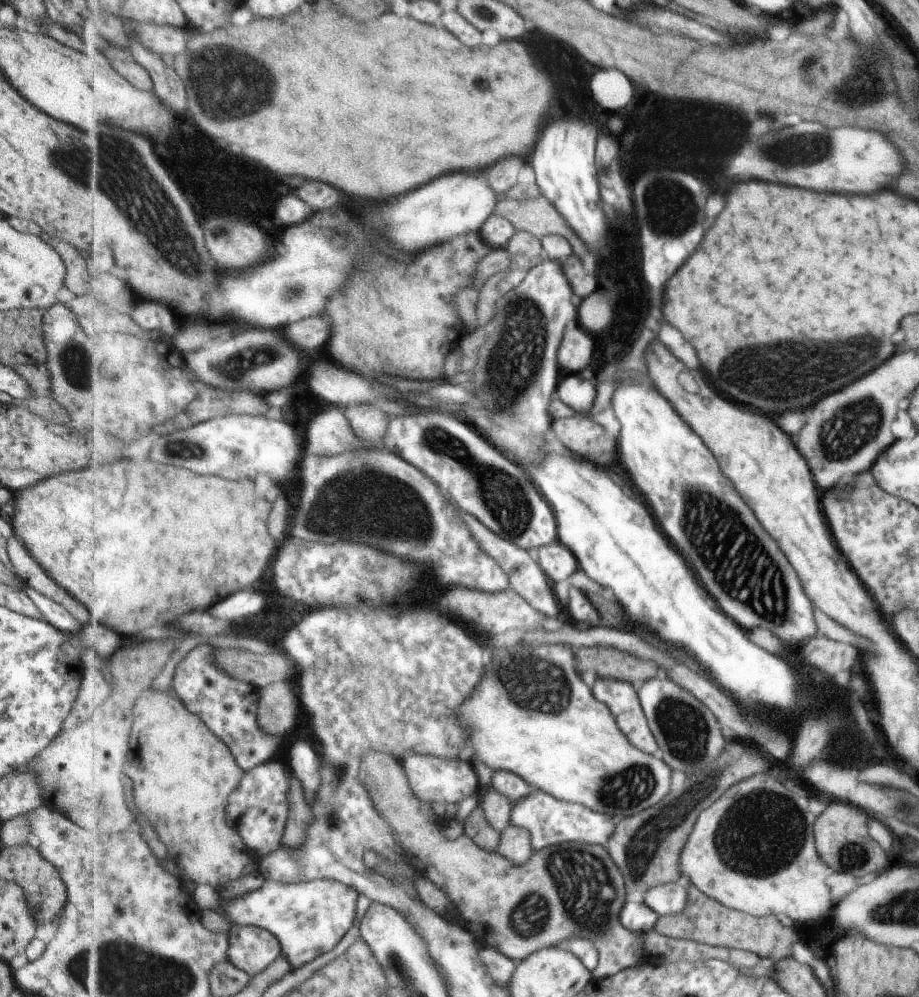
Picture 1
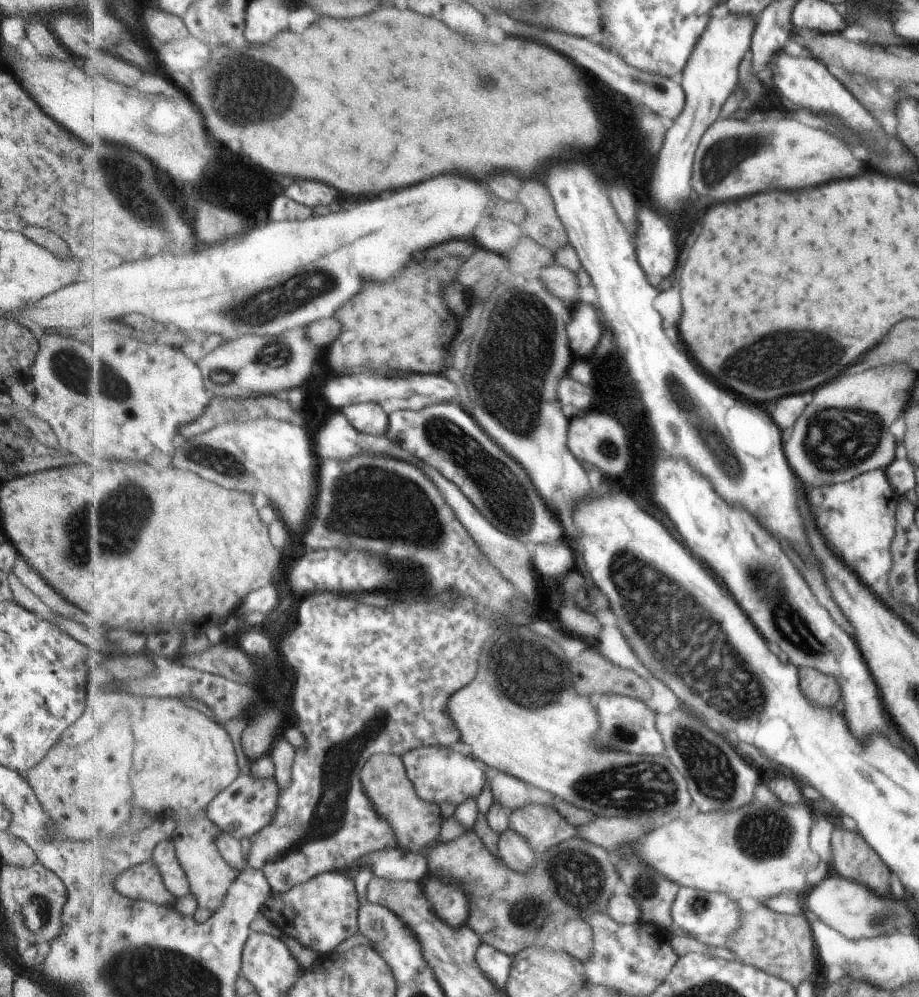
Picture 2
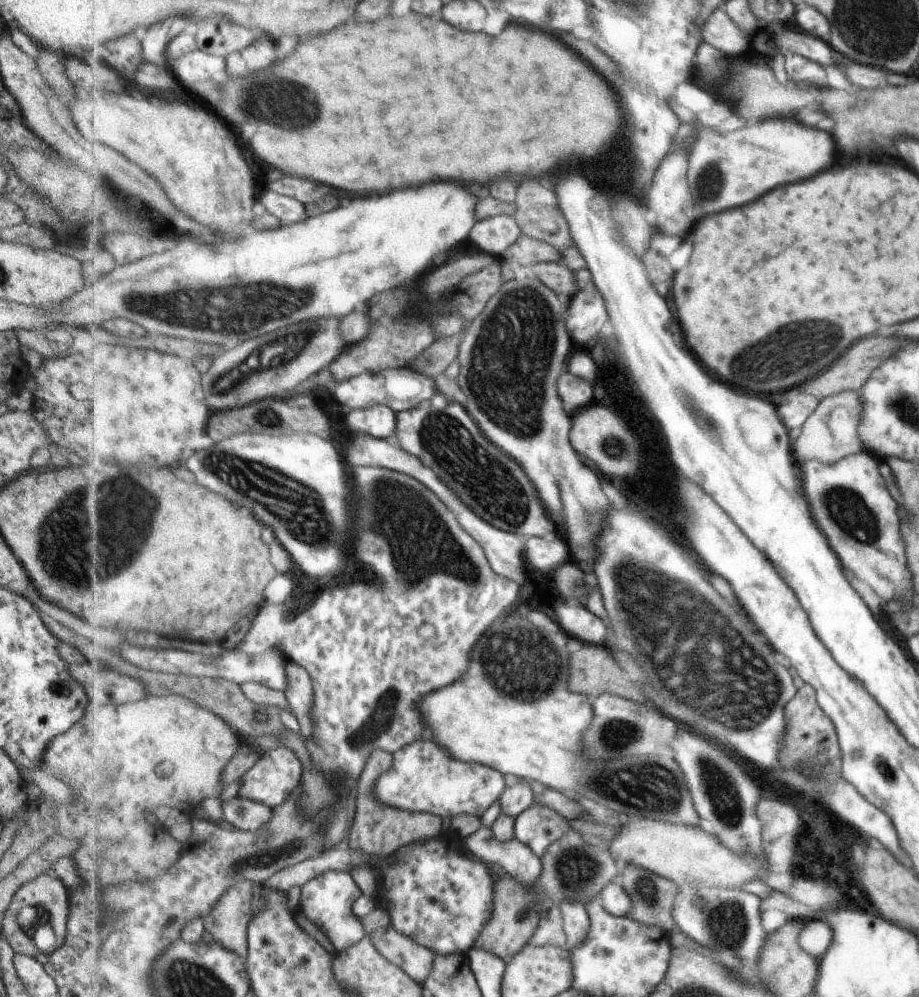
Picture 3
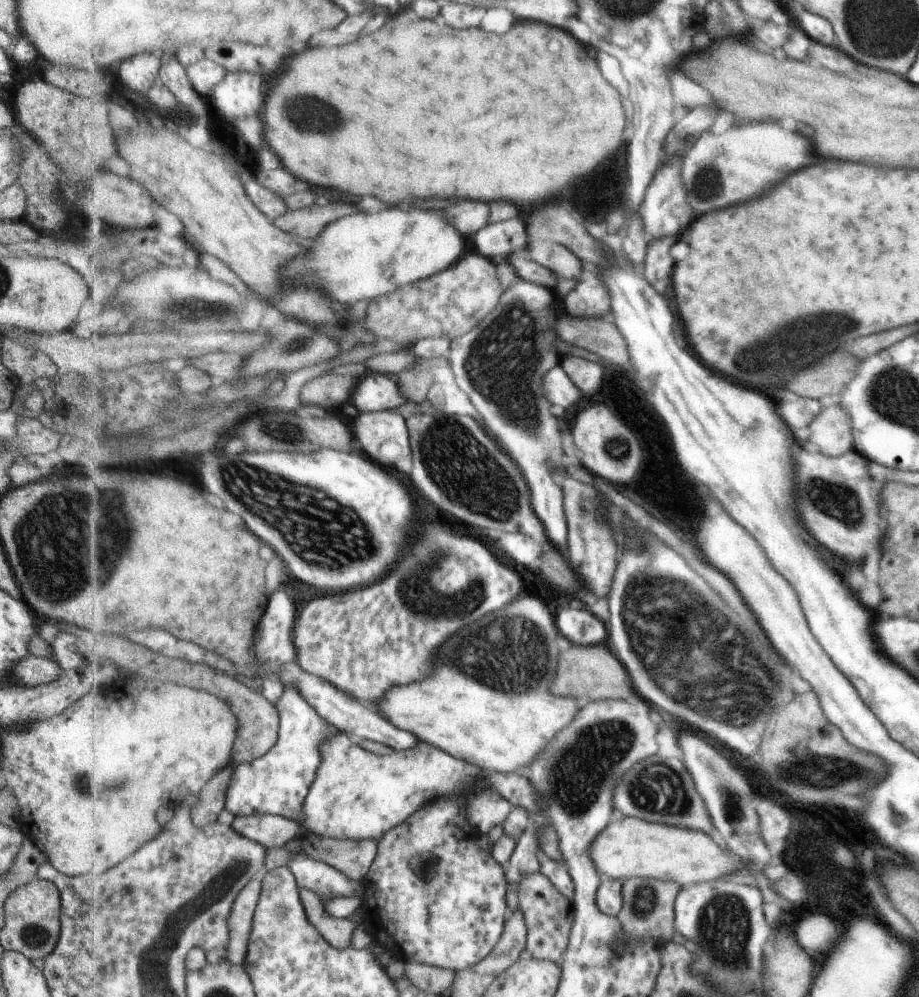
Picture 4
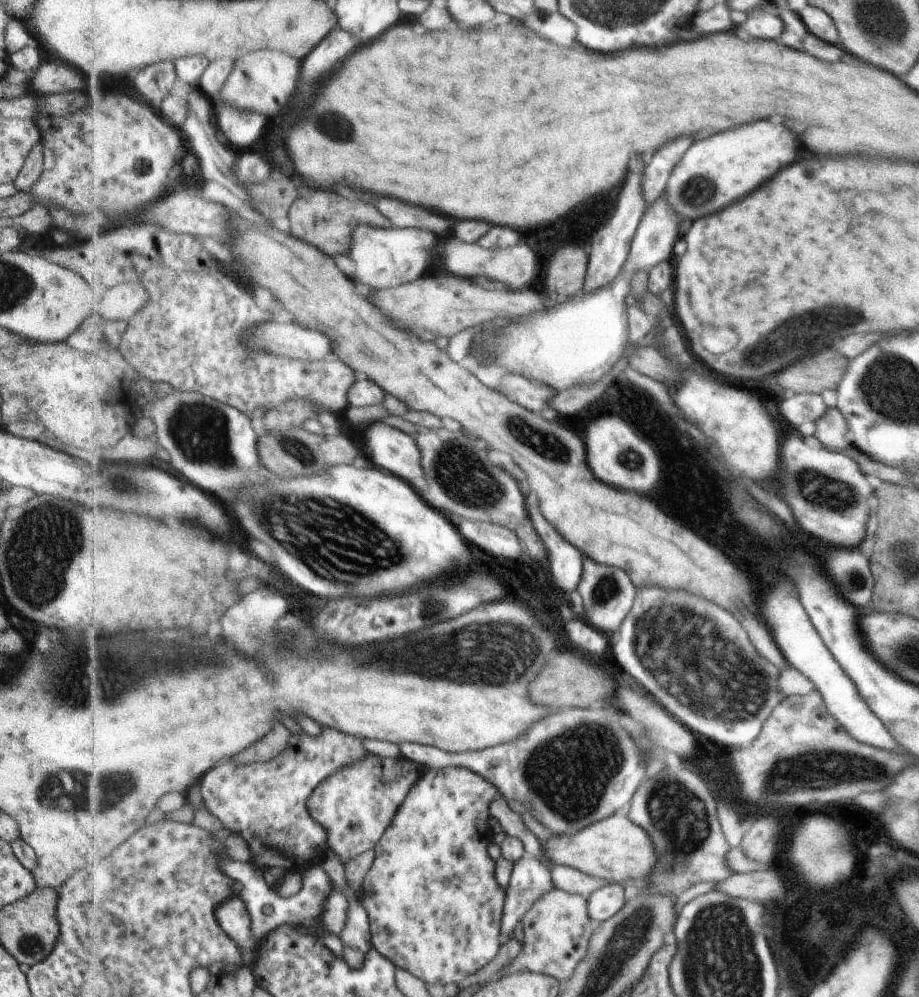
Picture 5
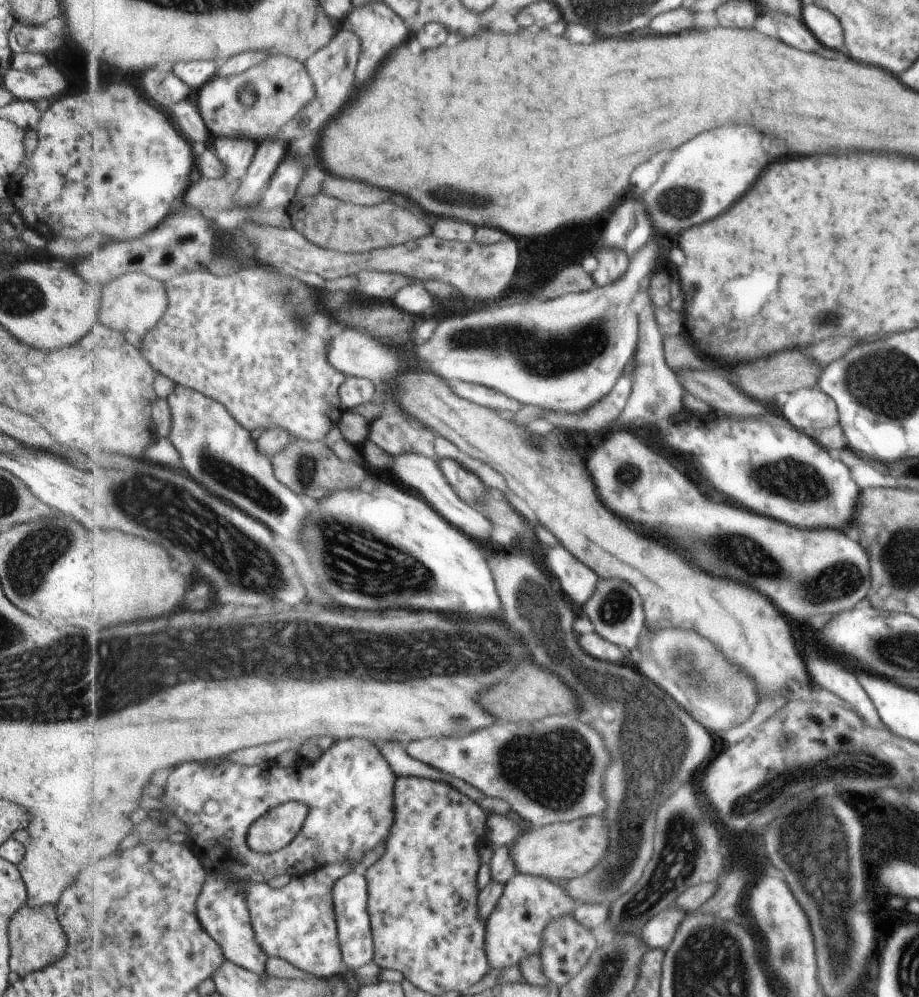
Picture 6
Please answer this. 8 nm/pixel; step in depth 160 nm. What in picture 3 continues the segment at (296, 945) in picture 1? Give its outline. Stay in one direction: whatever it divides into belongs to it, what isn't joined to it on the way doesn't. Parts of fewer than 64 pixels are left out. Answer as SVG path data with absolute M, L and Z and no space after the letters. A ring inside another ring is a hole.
M327 870L321 876L315 876L305 886L301 886L299 900L300 910L305 916L314 922L324 933L324 936L332 943L337 952L341 952L361 942L367 934L361 919L353 914L353 904L363 895L351 873Z

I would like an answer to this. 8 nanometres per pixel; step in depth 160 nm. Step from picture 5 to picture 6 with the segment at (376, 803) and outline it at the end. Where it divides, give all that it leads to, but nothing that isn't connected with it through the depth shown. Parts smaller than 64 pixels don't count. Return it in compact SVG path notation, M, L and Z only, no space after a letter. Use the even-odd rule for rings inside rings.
M288 802L271 808L251 826L247 838L249 848L261 853L285 848L303 828L311 809L304 802ZM335 863L300 878L293 878L280 889L251 881L242 886L256 928L256 937L269 958L289 959L294 965L317 977L329 978L340 971L343 956L334 907L334 886L353 870L356 869L351 863Z

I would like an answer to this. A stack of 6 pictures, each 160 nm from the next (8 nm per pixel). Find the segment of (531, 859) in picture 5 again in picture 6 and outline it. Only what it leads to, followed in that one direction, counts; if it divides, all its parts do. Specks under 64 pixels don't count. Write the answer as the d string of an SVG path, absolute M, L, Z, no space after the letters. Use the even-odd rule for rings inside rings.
M518 872L505 884L501 900L487 920L486 951L491 970L518 965L519 960L535 953L540 954L547 923L552 918L573 913L577 905L578 902L557 881Z

